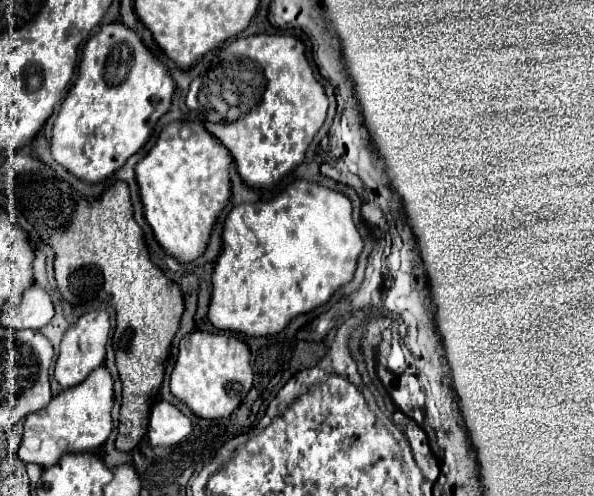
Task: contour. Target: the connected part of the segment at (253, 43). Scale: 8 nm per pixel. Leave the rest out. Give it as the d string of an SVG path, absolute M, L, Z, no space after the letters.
M257 34L249 38L237 38L231 44L223 44L215 52L201 58L199 66L203 72L191 82L187 100L197 110L203 126L231 152L237 172L243 182L251 188L271 188L285 174L295 170L315 134L321 130L327 116L327 96L323 86L317 82L307 58L305 46L293 36L267 36Z

